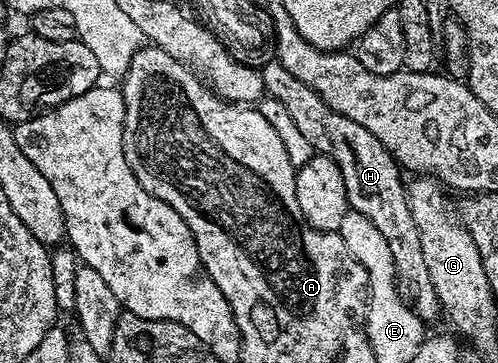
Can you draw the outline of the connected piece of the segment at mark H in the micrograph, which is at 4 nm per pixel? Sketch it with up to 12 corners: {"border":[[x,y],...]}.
{"border":[[278,61],[259,72],[349,207],[382,232],[400,295],[441,317],[392,153]]}

